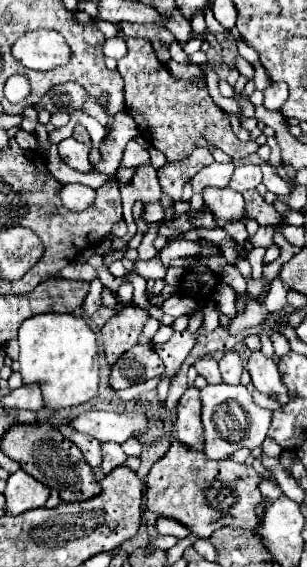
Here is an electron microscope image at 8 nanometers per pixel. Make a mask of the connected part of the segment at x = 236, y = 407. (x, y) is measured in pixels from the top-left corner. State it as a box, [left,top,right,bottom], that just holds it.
[200,381,274,459]

